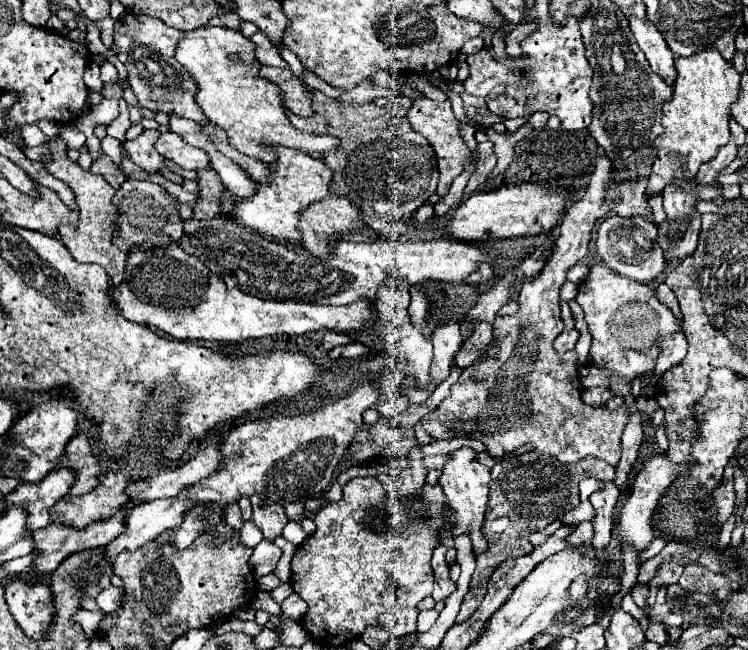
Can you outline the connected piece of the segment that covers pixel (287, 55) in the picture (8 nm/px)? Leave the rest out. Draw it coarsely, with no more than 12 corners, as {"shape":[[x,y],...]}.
{"shape":[[285,47],[281,51],[289,69],[303,77],[303,65],[299,59]]}

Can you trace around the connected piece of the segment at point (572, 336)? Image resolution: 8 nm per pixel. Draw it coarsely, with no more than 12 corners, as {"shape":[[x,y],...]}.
{"shape":[[563,331],[553,343],[559,353],[575,349],[579,331]]}

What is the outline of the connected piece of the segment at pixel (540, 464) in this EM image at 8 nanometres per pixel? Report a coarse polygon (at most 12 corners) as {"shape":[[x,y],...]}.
{"shape":[[535,453],[499,461],[459,623],[477,611],[495,569],[533,549],[531,531],[579,505],[579,481],[615,467],[575,467]]}

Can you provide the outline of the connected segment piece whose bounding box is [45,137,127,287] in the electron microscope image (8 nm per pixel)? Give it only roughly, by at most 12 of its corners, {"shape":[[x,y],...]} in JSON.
{"shape":[[61,137],[45,143],[45,169],[79,205],[61,241],[79,263],[97,263],[119,287],[127,255],[113,245],[115,189],[69,161]]}

